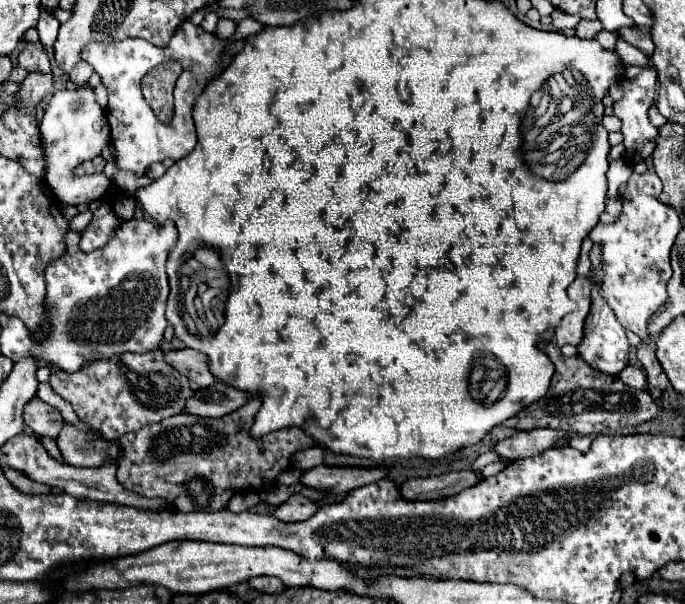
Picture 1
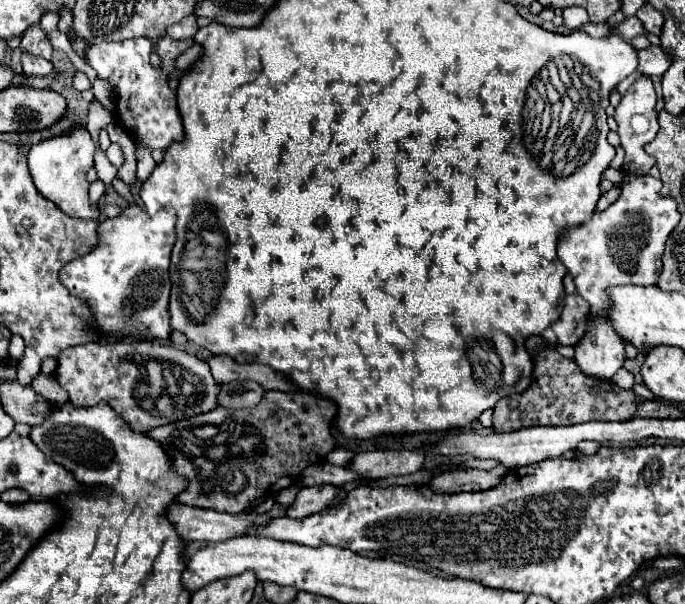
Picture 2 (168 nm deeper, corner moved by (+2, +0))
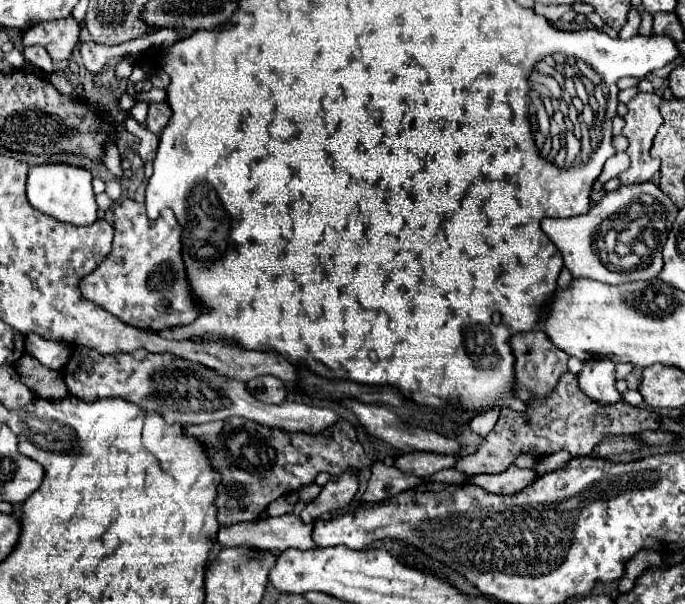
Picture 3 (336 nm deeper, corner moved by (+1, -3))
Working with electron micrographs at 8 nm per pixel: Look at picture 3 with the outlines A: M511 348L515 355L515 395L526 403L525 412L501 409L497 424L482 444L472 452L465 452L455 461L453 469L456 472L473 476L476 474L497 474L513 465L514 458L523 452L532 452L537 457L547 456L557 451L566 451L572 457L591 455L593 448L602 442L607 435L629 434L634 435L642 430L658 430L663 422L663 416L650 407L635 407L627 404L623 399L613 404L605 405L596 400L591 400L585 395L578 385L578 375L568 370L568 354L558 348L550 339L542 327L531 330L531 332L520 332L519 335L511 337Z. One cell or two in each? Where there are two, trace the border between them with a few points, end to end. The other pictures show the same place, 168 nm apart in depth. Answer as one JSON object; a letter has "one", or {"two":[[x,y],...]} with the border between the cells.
{"A":{"two":[[567,370],[558,377],[547,395],[536,396],[525,402]]}}

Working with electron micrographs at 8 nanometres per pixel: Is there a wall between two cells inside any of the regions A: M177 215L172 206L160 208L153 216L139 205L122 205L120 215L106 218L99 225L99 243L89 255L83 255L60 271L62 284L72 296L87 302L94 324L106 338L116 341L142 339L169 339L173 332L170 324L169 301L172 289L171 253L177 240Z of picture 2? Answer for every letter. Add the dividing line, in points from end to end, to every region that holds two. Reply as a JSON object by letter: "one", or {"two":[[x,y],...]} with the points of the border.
{"A":"one"}

